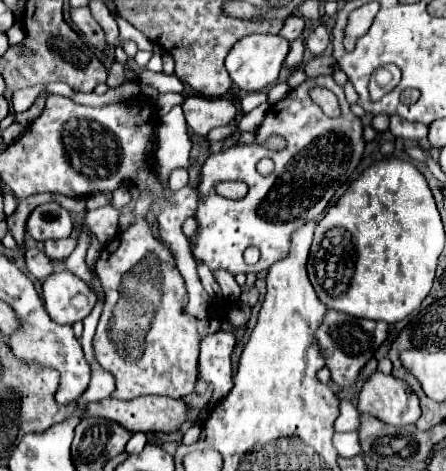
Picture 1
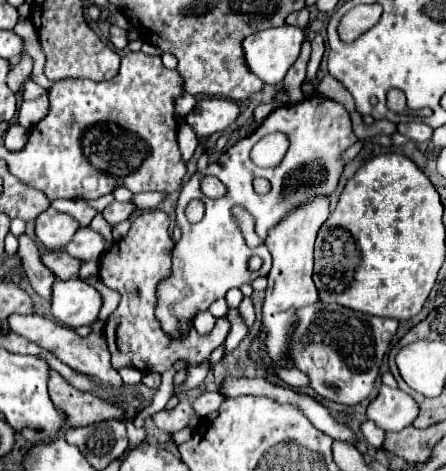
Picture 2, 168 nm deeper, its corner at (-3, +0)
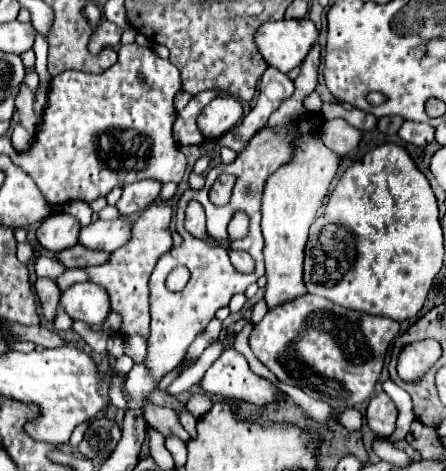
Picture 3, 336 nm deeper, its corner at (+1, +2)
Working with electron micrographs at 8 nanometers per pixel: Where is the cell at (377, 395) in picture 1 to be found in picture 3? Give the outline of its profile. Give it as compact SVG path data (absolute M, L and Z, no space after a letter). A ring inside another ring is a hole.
M380 393L370 399L366 421L378 439L388 439L394 433L396 417L398 417L398 411L386 393Z

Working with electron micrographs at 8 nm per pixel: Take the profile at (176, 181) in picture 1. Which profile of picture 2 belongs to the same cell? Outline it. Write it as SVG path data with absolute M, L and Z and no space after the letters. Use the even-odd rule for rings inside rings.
M182 123L180 129L178 129L178 145L180 145L180 151L182 151L184 163L188 163L192 159L192 155L194 155L196 145L198 145L198 137L194 135L192 129L186 127L186 123Z

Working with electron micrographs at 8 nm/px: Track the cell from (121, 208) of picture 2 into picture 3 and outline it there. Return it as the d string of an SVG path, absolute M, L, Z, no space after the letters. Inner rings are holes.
M138 181L132 185L124 185L124 193L122 193L122 199L116 203L116 209L120 211L120 215L130 217L142 211L144 207L152 205L158 199L160 189L162 189L162 183L158 181Z

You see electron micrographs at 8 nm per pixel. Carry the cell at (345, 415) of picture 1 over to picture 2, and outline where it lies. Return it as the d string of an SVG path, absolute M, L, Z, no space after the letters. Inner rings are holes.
M362 421L360 423L360 431L364 433L364 437L366 437L366 441L370 443L370 445L374 445L374 447L382 447L382 441L384 441L384 431L380 431L380 427L376 427L372 421Z

